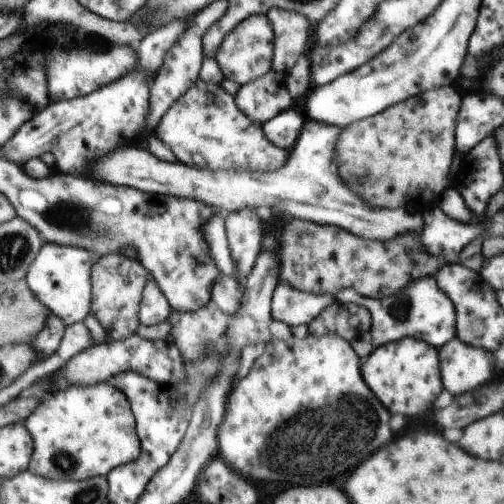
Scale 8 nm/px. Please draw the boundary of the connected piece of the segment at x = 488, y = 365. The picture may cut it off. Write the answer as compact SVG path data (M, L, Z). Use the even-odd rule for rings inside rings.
M452 338L438 352L444 389L455 397L493 380L496 372L491 354Z

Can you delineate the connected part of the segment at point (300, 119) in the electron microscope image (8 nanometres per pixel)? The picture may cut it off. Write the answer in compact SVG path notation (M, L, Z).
M296 105L262 125L264 135L278 148L290 150L302 133L306 117Z

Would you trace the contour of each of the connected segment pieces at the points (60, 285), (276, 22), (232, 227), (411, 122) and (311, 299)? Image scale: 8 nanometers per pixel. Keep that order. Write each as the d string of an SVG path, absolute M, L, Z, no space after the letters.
M46 242L32 262L25 280L35 298L52 310L64 327L83 322L91 312L93 304L91 271L98 258L91 251L79 247Z
M276 7L268 10L266 16L275 35L272 69L286 73L303 56L312 24L302 14Z
M249 209L223 216L227 244L232 261L236 264L235 280L242 289L262 251L264 232L260 228L264 224L260 224L260 218L254 216L254 210Z
M452 86L436 88L390 106L382 114L377 113L346 126L335 149L334 164L338 166L338 176L350 186L350 190L354 190L358 196L362 194L362 198L372 206L400 208L406 204L404 198L414 200L418 196L421 204L435 204L450 187L449 176L455 158L455 129L461 102L460 94L456 94Z
M280 283L271 300L271 316L273 320L290 327L301 324L309 326L324 308L335 302L333 295L314 295Z

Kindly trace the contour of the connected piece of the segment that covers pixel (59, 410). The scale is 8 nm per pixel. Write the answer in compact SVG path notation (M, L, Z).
M113 382L50 392L22 423L33 440L28 470L42 478L81 481L106 477L120 465L135 461L141 446L127 397Z

